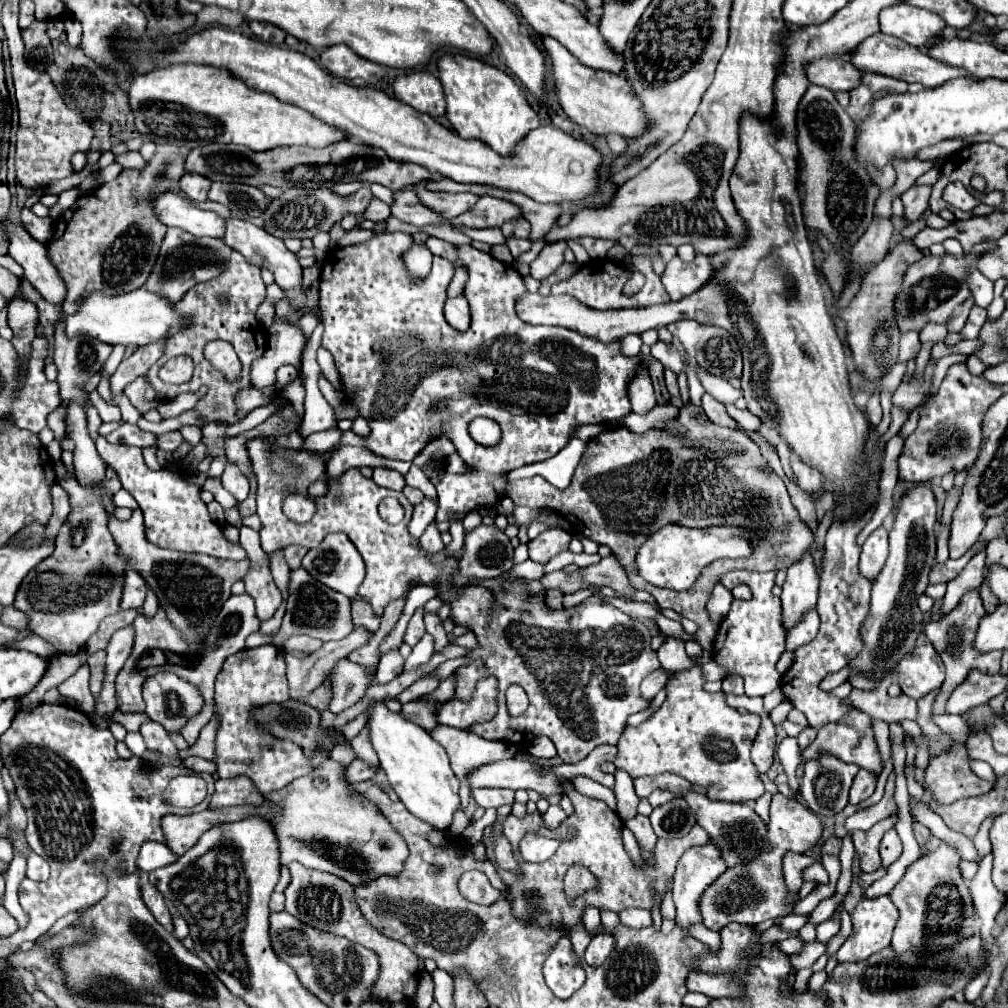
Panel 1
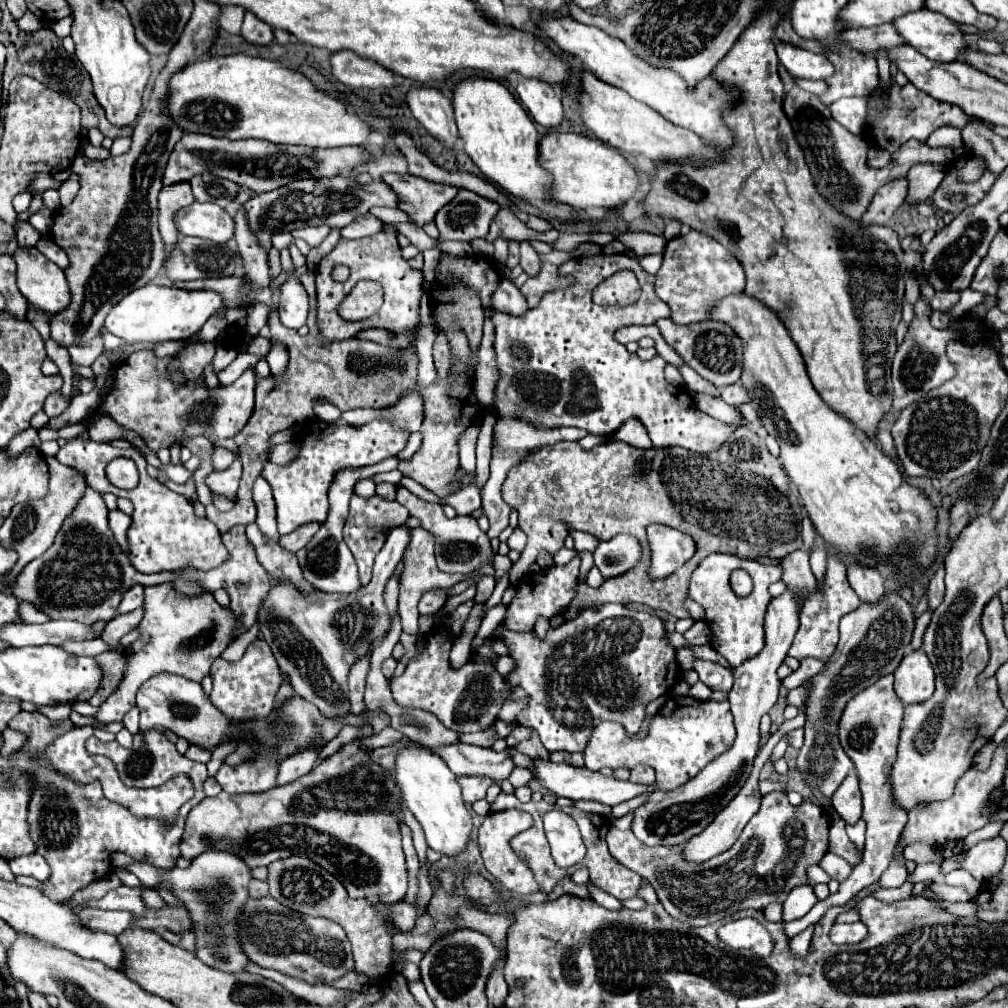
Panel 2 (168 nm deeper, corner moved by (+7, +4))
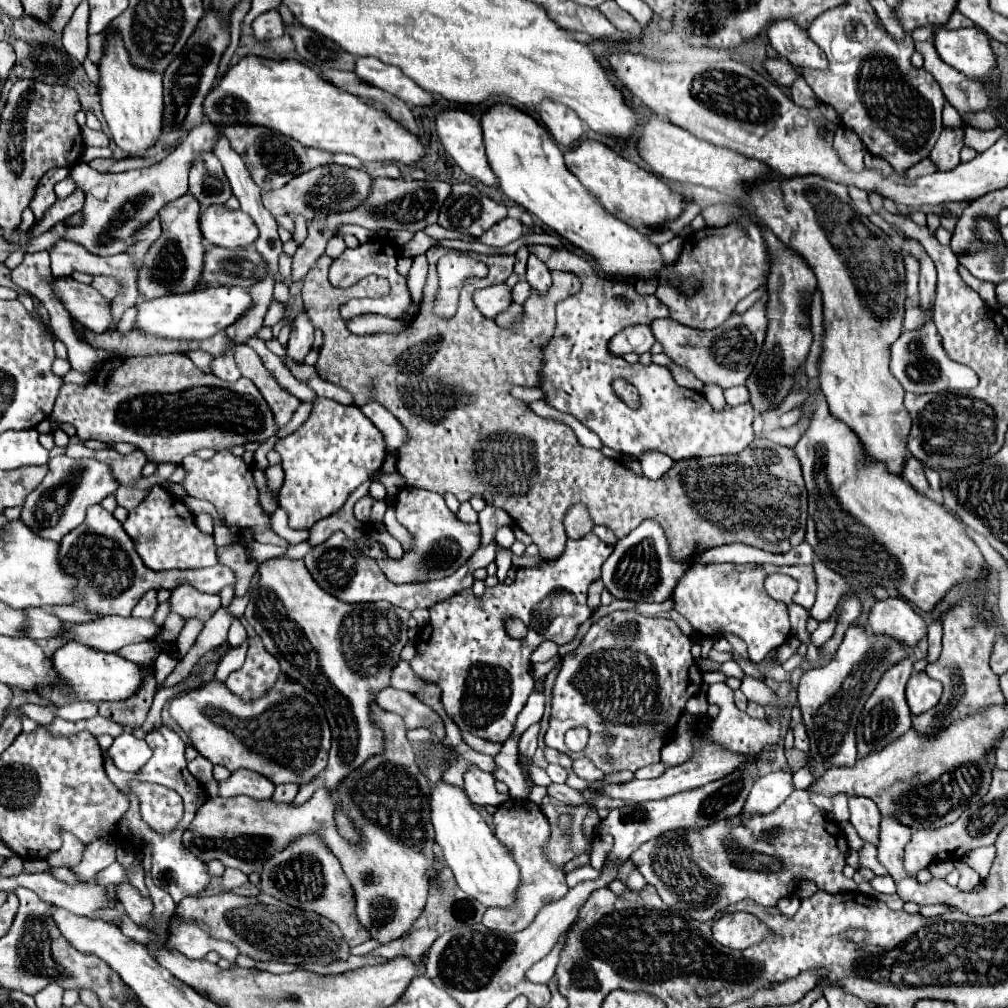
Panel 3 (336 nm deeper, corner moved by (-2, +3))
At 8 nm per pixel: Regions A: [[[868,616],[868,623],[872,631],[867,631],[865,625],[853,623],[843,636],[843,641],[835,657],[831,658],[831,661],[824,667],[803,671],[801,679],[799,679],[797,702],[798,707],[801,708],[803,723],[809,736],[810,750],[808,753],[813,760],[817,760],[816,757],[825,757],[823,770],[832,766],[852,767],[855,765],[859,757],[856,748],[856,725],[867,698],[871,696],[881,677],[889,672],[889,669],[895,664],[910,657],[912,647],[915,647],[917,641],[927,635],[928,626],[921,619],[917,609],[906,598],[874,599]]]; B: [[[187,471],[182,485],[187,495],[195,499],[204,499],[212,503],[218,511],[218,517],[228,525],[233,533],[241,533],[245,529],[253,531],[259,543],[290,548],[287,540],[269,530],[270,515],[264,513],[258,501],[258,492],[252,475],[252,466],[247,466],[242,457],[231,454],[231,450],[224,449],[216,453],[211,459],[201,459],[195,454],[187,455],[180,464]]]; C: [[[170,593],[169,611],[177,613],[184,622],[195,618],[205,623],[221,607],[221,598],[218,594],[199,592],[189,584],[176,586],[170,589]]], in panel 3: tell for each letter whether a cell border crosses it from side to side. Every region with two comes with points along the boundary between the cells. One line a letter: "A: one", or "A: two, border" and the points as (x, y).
A: two, border (871, 631), (893, 636), (911, 648)
B: one
C: one

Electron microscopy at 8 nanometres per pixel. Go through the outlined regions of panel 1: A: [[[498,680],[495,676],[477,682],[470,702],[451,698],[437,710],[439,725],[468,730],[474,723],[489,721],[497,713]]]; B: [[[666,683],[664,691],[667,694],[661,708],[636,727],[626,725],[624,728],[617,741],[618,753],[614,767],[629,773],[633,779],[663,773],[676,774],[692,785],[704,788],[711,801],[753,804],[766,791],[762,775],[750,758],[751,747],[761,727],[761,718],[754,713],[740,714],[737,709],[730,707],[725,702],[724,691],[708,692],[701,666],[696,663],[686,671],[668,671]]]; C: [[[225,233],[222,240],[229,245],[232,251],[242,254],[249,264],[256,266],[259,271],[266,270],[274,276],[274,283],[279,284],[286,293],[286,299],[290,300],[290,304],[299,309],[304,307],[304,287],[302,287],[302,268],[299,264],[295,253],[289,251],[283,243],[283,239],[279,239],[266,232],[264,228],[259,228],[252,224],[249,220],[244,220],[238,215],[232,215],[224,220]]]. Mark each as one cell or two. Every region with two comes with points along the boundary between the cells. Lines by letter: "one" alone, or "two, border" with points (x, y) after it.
A: one
B: one
C: one

